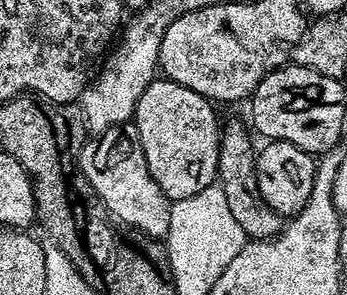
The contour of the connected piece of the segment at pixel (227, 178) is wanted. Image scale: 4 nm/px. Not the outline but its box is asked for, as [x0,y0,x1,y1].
[217,121,285,240]

